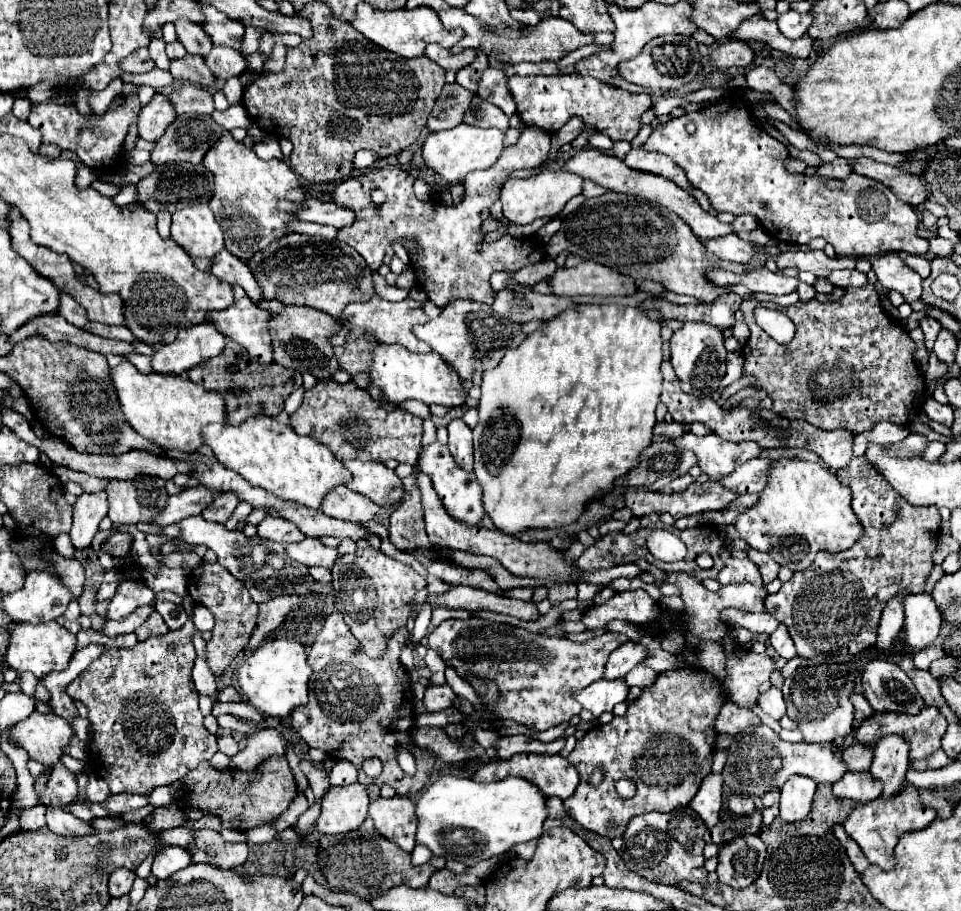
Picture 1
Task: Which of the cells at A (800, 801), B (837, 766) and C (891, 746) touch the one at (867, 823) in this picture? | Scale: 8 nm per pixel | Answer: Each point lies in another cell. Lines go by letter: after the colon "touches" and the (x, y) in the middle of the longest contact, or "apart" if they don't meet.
A: apart
B: apart
C: touches (896, 795)

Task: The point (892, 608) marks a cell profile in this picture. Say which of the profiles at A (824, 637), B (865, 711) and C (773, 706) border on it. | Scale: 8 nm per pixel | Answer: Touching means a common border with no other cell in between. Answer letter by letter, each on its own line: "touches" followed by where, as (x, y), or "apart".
A: touches (899, 591)
B: apart
C: apart

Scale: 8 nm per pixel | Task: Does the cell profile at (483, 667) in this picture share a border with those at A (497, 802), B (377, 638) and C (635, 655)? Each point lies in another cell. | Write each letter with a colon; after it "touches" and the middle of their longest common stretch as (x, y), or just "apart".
A: apart
B: apart
C: touches (611, 654)

